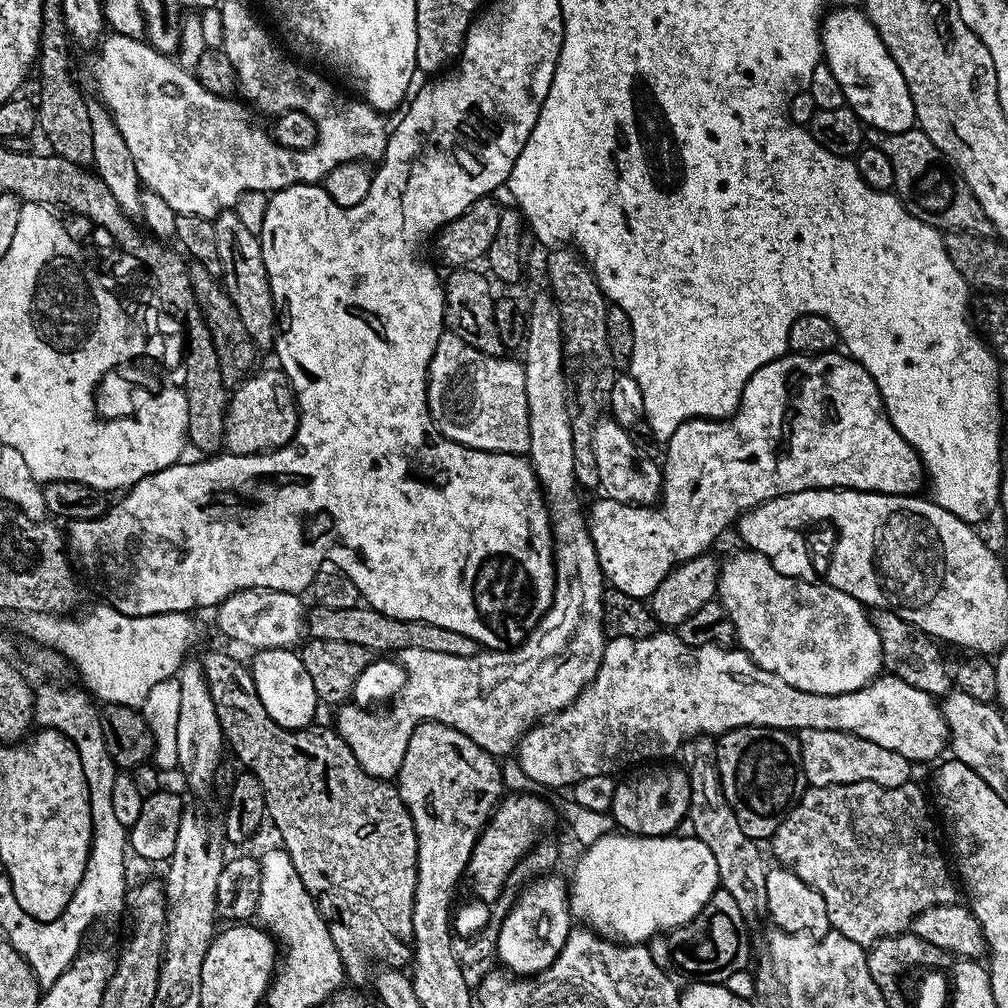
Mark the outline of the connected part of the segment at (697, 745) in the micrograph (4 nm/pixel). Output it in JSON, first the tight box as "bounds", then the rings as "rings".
{"bounds":[678,734,769,926],"rings":[[[701,734],[685,739],[678,753],[679,763],[689,778],[690,802],[687,823],[692,823],[691,835],[697,836],[706,846],[710,846],[710,854],[714,854],[714,862],[718,862],[718,878],[720,888],[730,893],[734,902],[738,902],[738,910],[742,910],[745,921],[755,926],[768,914],[766,902],[766,874],[769,865],[764,864],[764,856],[760,853],[761,845],[742,831],[738,826],[738,818],[734,818],[734,810],[730,802],[726,802],[726,794],[720,785],[718,762],[716,761],[717,741],[711,735]]]}

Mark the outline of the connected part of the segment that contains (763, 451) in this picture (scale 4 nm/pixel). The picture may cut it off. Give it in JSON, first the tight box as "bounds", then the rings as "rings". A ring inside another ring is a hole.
{"bounds":[590,350,926,601],"rings":[[[840,350],[817,352],[815,354],[785,354],[774,362],[762,366],[746,382],[742,390],[739,406],[731,416],[722,420],[687,420],[674,430],[674,434],[666,442],[668,457],[662,460],[662,491],[658,506],[643,504],[623,504],[617,500],[600,498],[600,501],[590,512],[590,531],[592,541],[598,554],[600,569],[604,572],[604,579],[609,585],[622,594],[630,594],[630,598],[647,601],[658,590],[662,578],[670,574],[673,568],[688,563],[696,556],[705,555],[708,548],[724,531],[728,524],[733,525],[743,512],[759,506],[768,499],[778,498],[780,495],[792,494],[795,491],[810,490],[811,488],[853,488],[859,492],[881,492],[895,496],[915,496],[921,491],[920,487],[926,484],[926,469],[920,460],[920,455],[898,434],[898,430],[891,424],[887,411],[884,408],[882,394],[874,382],[874,378],[858,361]]]}

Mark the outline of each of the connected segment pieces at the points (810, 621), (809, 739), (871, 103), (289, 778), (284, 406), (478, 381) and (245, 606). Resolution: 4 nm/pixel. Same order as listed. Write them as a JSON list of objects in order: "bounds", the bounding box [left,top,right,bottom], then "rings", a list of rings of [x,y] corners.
[{"bounds":[718,550,884,694],"rings":[[[749,550],[741,551],[734,553],[725,564],[723,561],[719,565],[718,599],[721,606],[726,610],[726,614],[736,631],[735,643],[739,645],[752,661],[758,666],[762,666],[762,670],[770,670],[770,674],[778,674],[778,678],[782,678],[782,682],[790,682],[790,686],[798,686],[798,690],[806,690],[810,694],[846,694],[859,688],[865,688],[870,681],[875,680],[877,676],[881,675],[884,663],[884,651],[880,648],[878,630],[874,630],[869,609],[859,604],[854,598],[850,598],[848,592],[838,590],[827,582],[811,584],[812,580],[808,578],[796,579],[794,577],[786,577],[786,575],[774,570],[774,566],[771,565],[771,562],[763,554]]]},{"bounds":[798,730,913,788],"rings":[[[802,730],[798,734],[800,753],[804,763],[804,778],[811,787],[825,788],[831,784],[874,782],[878,786],[893,788],[909,783],[913,765],[902,754],[878,746],[878,742],[866,742],[853,732],[838,730]]]},{"bounds":[820,8,916,132],"rings":[[[840,8],[823,17],[820,30],[823,63],[828,64],[834,78],[838,78],[845,105],[853,108],[865,125],[882,132],[907,132],[916,124],[916,115],[902,70],[898,70],[894,58],[890,58],[867,15],[856,8]]]},{"bounds":[202,652,418,986],"rings":[[[208,652],[202,656],[204,666],[204,677],[210,690],[210,698],[214,698],[216,709],[218,710],[218,722],[224,731],[224,739],[230,745],[230,752],[241,760],[243,767],[249,772],[253,772],[262,782],[262,790],[266,794],[266,816],[276,827],[276,832],[280,835],[279,843],[290,854],[290,862],[294,862],[294,870],[298,870],[298,878],[302,878],[302,886],[314,899],[316,899],[316,908],[322,914],[324,921],[328,923],[330,938],[334,938],[334,946],[338,946],[338,954],[344,963],[344,974],[349,981],[353,980],[353,985],[364,986],[360,984],[369,983],[370,972],[368,976],[368,963],[371,960],[381,960],[379,963],[384,966],[391,966],[396,969],[403,969],[412,959],[412,915],[414,914],[414,890],[416,889],[416,855],[418,854],[418,842],[416,841],[416,831],[414,822],[408,813],[408,807],[400,797],[399,787],[395,783],[379,780],[376,776],[370,776],[354,758],[354,750],[346,746],[346,742],[341,738],[340,733],[335,727],[316,728],[309,726],[292,731],[283,728],[274,722],[266,709],[262,706],[262,701],[255,689],[254,678],[252,677],[249,665],[247,663],[239,664],[232,656],[227,656],[224,652]]]},{"bounds":[223,366,300,456],"rings":[[[273,366],[265,367],[253,373],[247,380],[235,385],[228,401],[228,413],[224,419],[223,447],[234,456],[258,456],[268,451],[281,451],[289,447],[297,434],[300,425],[300,409],[297,406],[295,392],[283,369]]]},{"bounds":[428,331,530,456],"rings":[[[445,331],[438,338],[434,358],[428,367],[428,413],[436,423],[441,436],[467,448],[483,452],[501,452],[524,456],[530,446],[530,410],[526,402],[526,378],[519,359],[508,360],[504,356],[487,356],[482,350],[474,350],[453,332]]]},{"bounds":[214,588,306,650],"rings":[[[269,588],[236,591],[230,598],[217,605],[214,614],[216,624],[226,637],[252,648],[251,650],[295,649],[306,636],[306,607],[304,608],[300,599],[297,593],[279,592]]]}]

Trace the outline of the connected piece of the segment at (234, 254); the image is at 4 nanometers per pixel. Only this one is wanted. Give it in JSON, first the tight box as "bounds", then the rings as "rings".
{"bounds":[214,210,278,350],"rings":[[[234,210],[221,212],[214,221],[224,289],[230,294],[230,302],[234,302],[234,307],[238,309],[238,314],[256,347],[261,350],[271,349],[276,343],[278,325],[274,298],[270,294],[270,282],[266,274],[266,262],[262,262],[260,237],[257,233],[246,230],[242,218],[238,218]]]}

